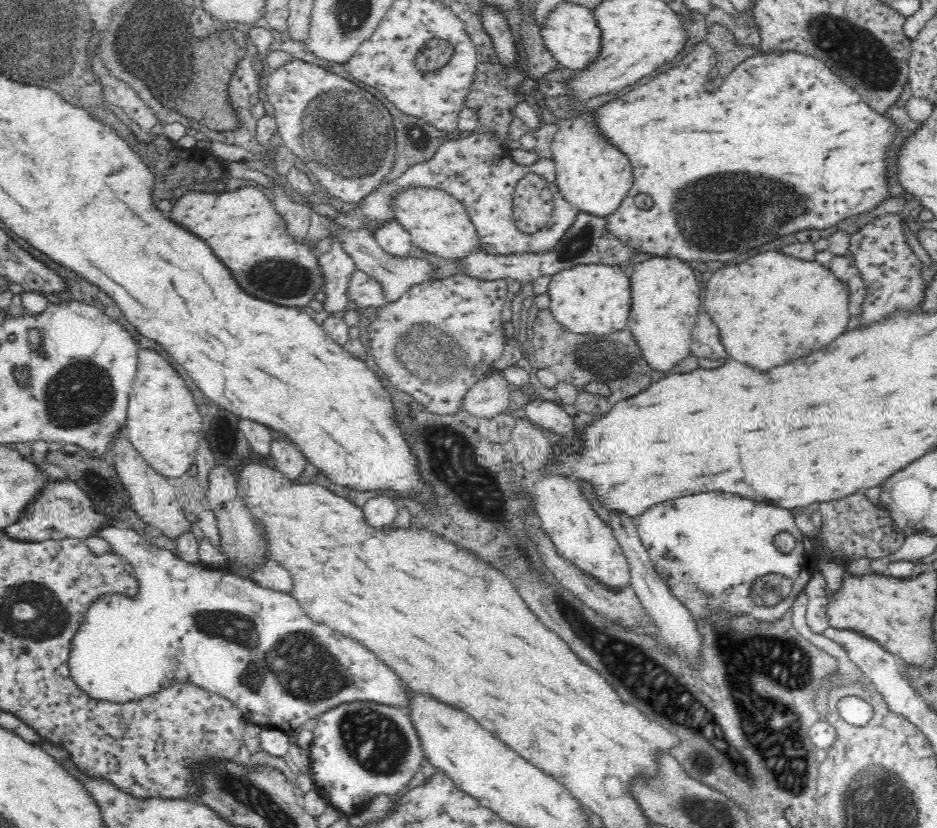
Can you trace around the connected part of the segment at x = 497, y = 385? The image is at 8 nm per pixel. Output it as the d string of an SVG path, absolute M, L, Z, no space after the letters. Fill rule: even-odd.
M494 369L472 391L469 391L464 399L463 408L472 414L490 419L504 416L504 410L510 404L511 387L504 373Z

